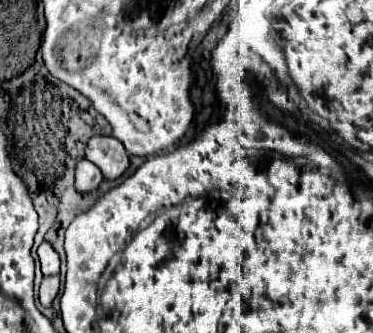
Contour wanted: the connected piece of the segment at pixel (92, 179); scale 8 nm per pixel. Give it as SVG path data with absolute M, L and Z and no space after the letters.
M81 159L77 163L77 169L75 169L75 187L77 191L93 191L97 189L101 183L101 169L97 169L95 163L91 163L89 159Z

